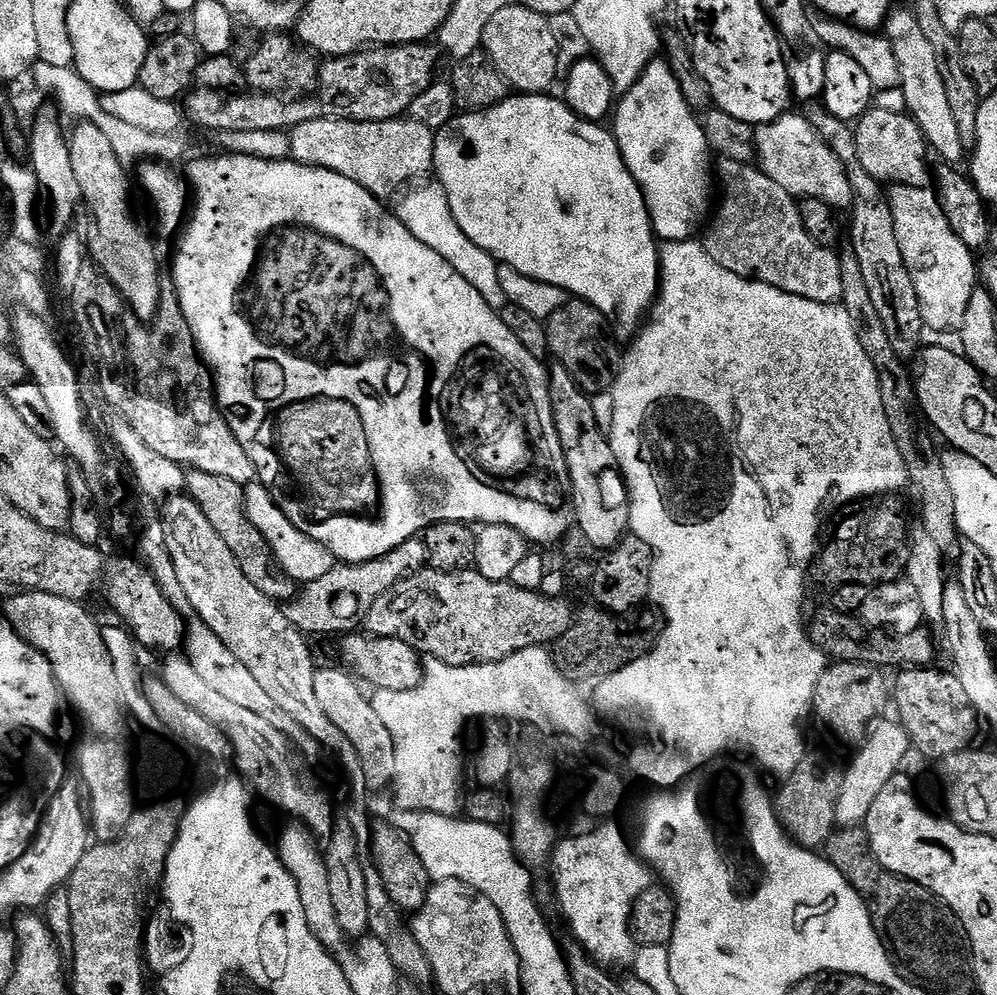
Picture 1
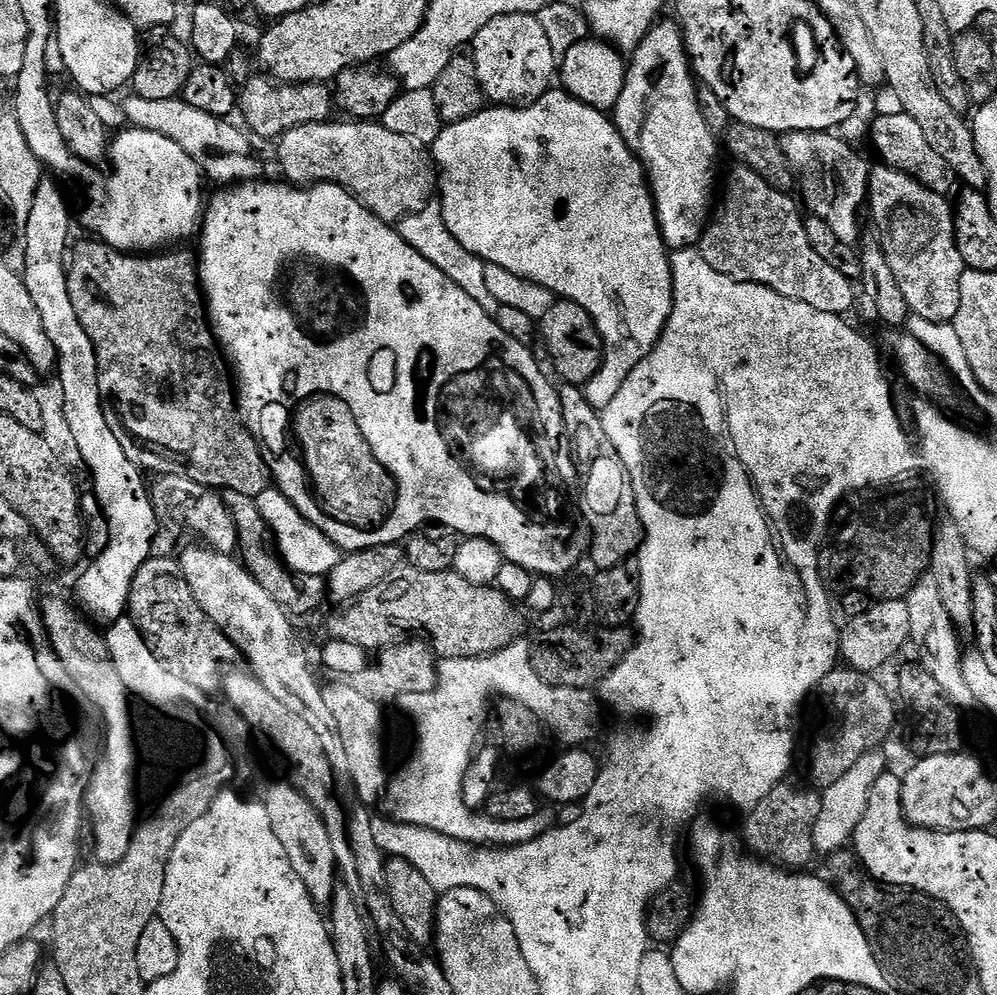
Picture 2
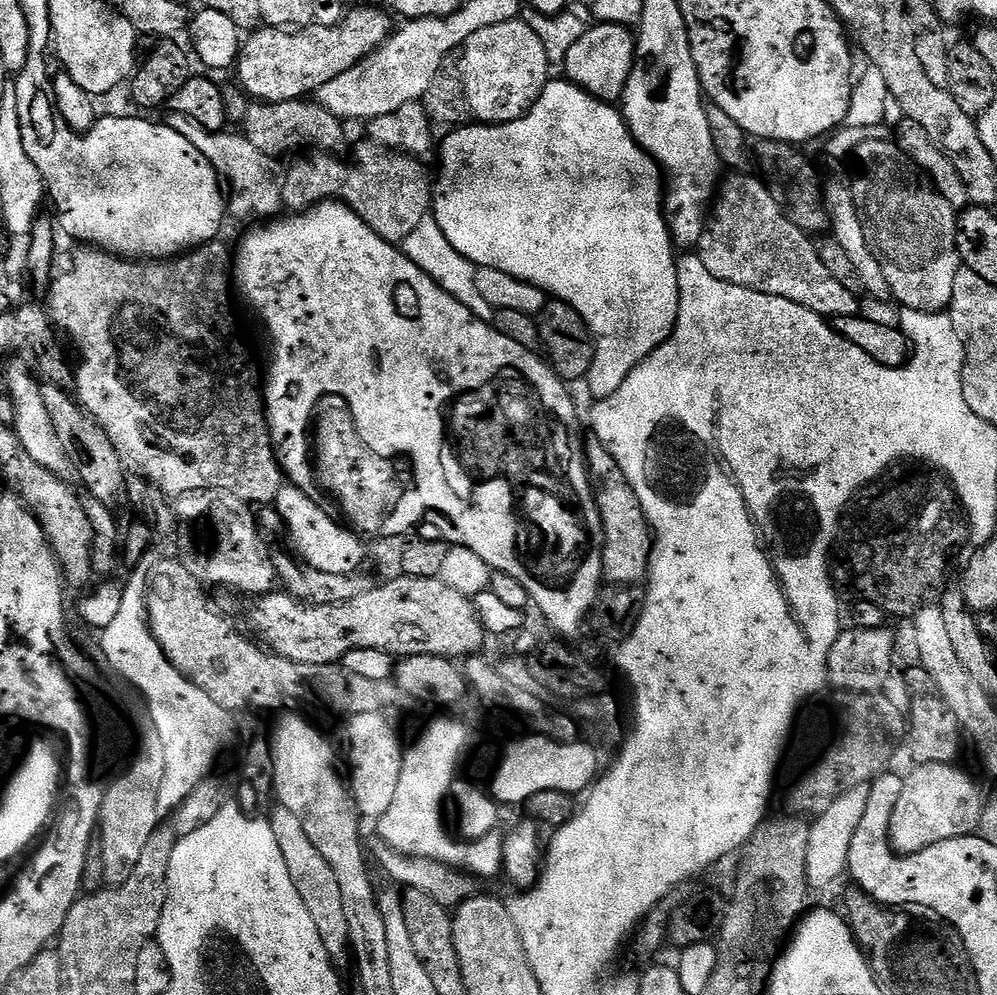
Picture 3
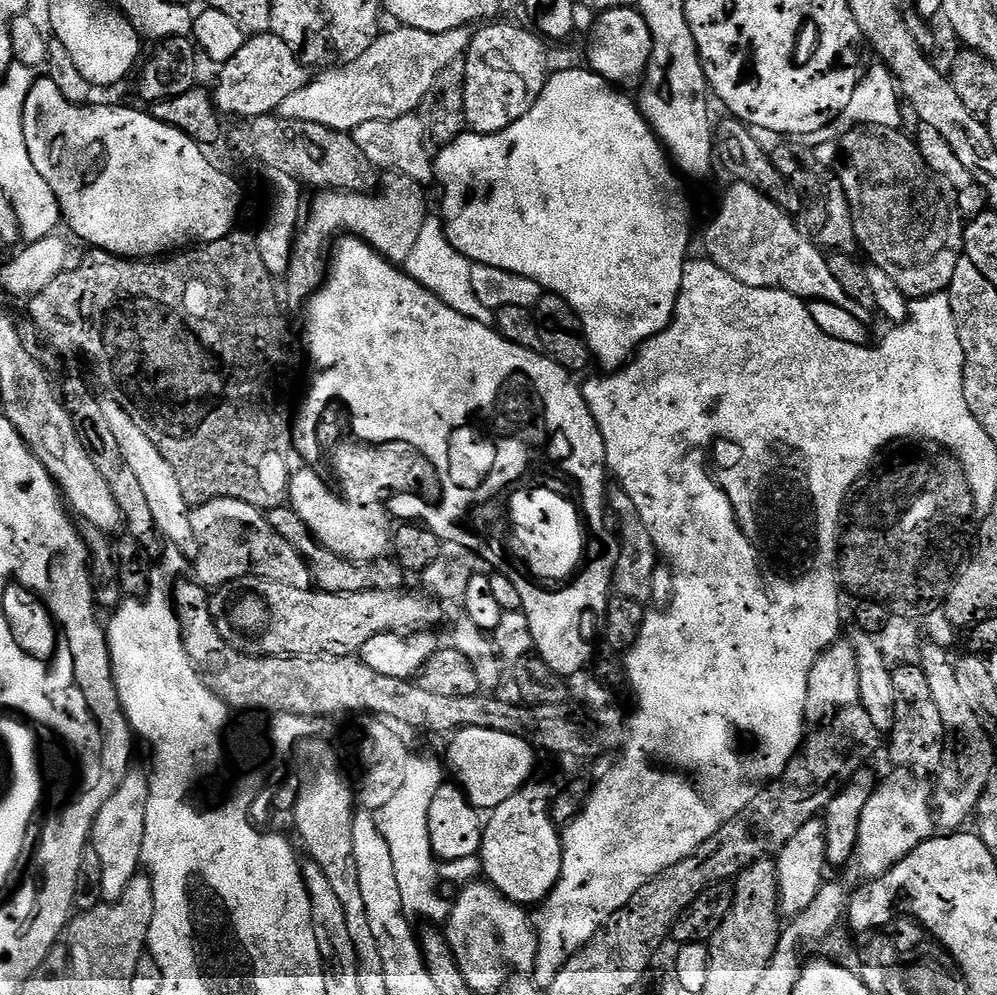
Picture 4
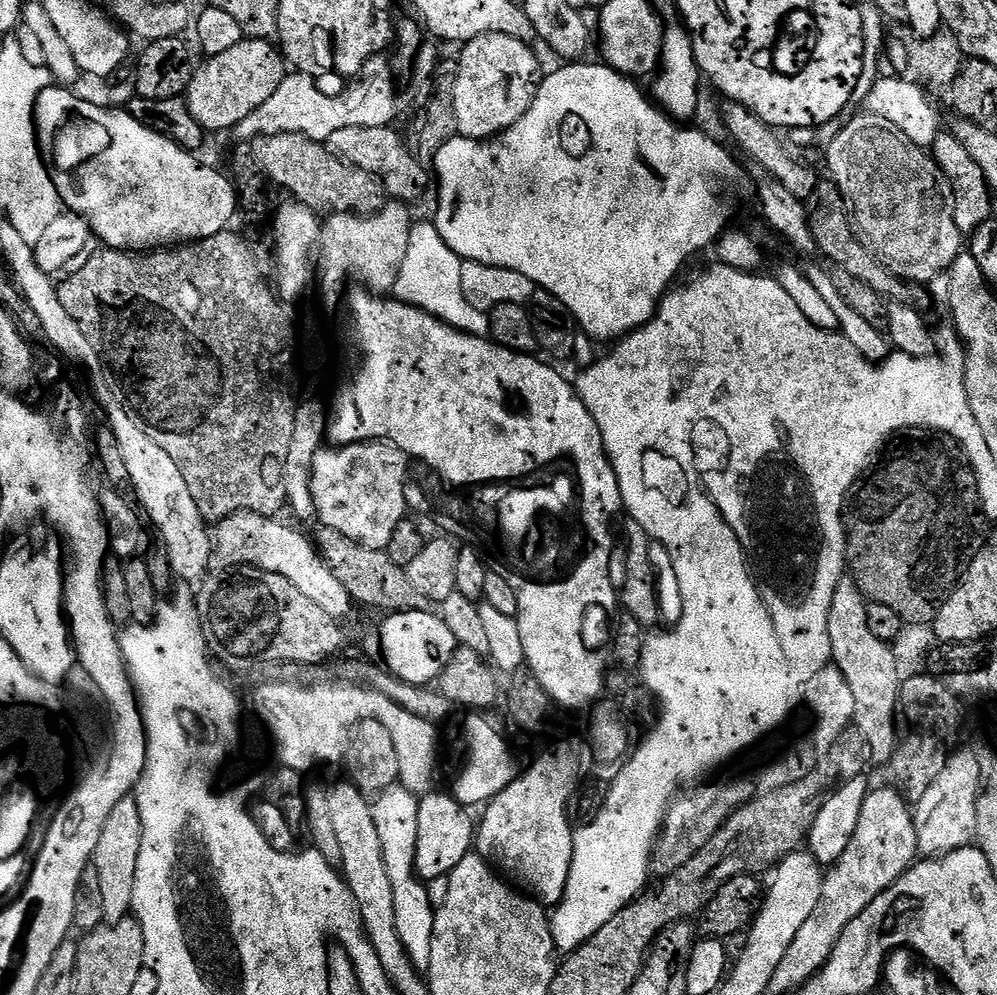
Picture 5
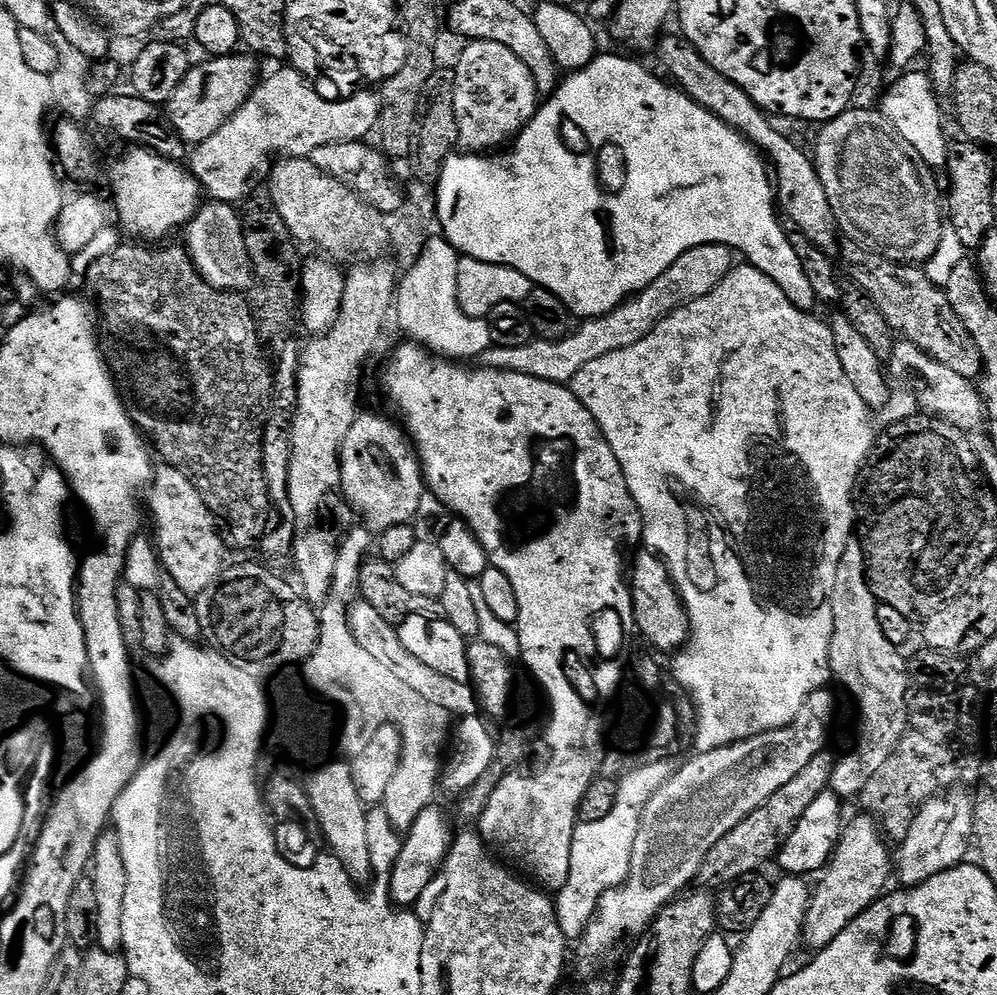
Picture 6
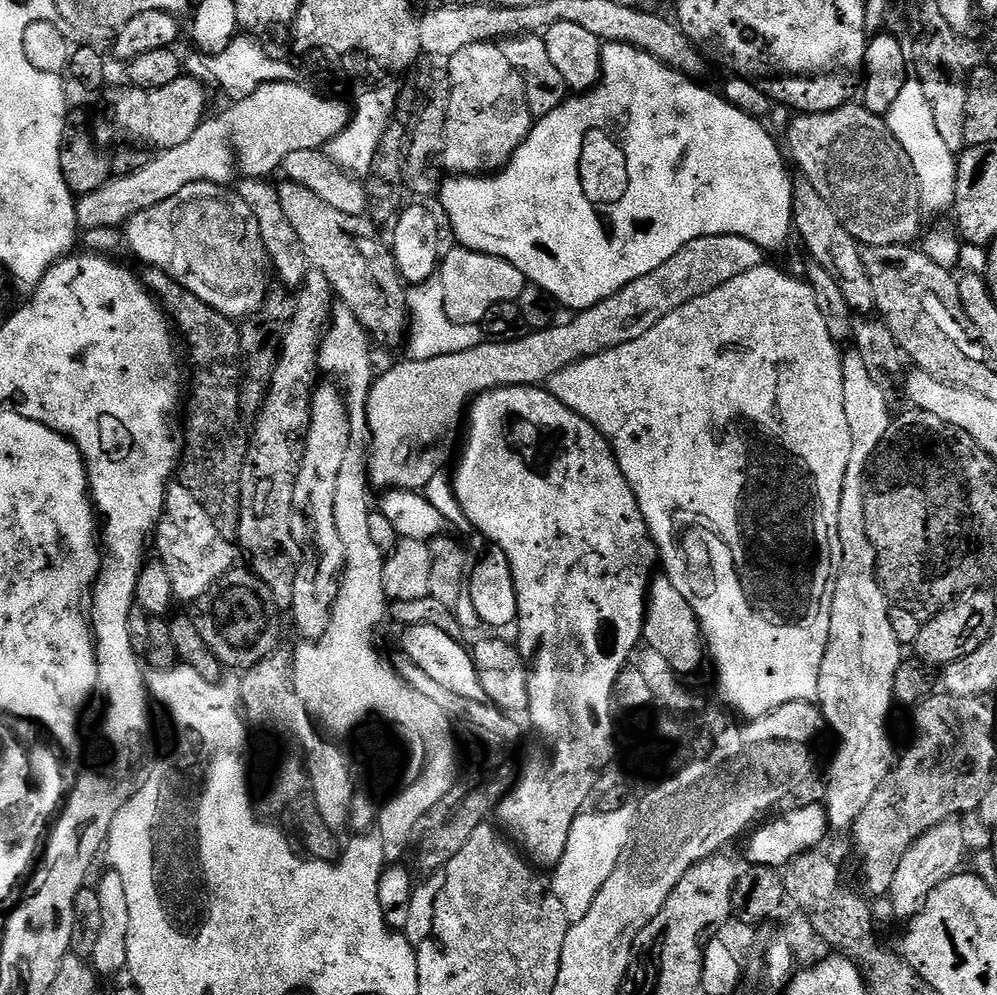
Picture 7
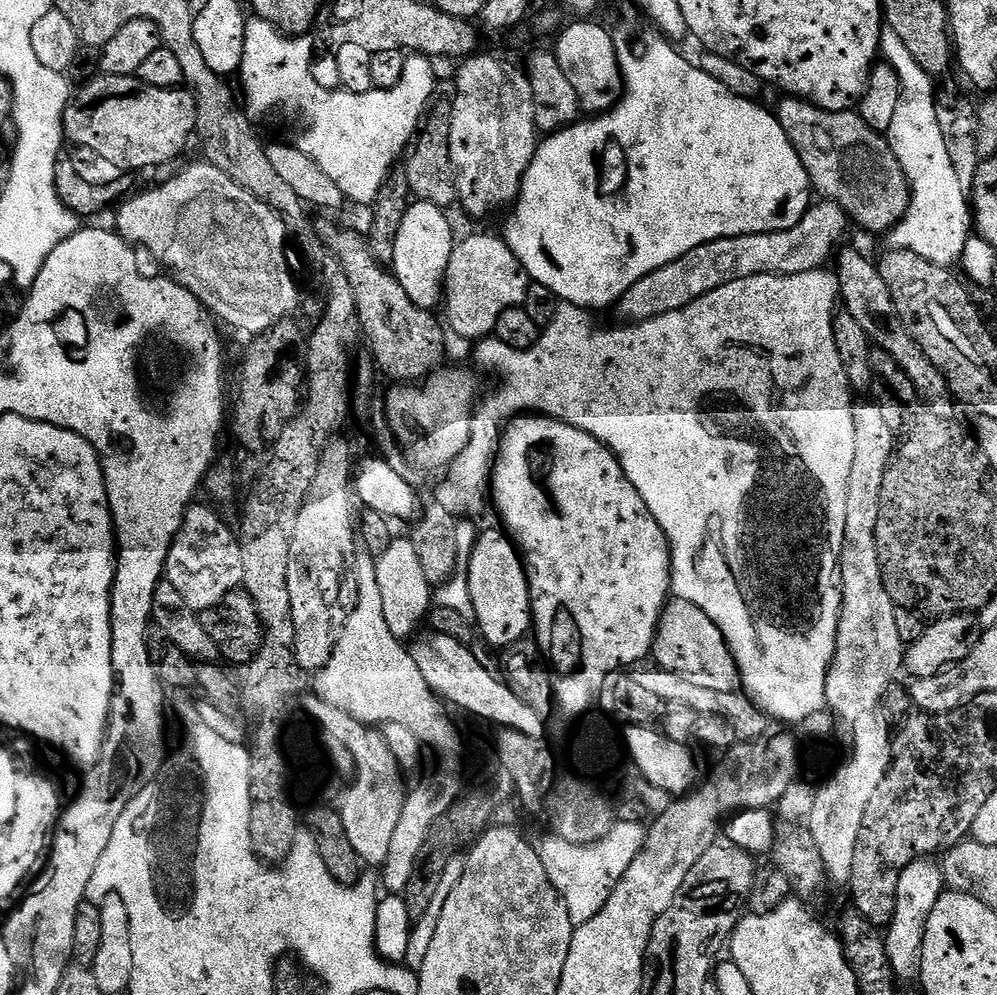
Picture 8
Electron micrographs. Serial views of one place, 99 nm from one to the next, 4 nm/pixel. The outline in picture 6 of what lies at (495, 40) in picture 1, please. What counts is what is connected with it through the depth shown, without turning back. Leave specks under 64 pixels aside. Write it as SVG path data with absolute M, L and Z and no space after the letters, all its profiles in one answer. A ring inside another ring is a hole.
M474 40L463 46L464 53L454 67L454 114L460 135L458 144L469 153L484 154L507 145L520 135L536 112L538 93L526 63L506 46L486 40Z

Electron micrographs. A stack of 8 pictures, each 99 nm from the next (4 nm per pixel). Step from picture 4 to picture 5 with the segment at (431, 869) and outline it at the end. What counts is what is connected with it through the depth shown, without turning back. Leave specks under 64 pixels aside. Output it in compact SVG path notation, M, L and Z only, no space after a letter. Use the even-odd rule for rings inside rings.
M408 798L405 804L384 804L375 813L378 837L381 839L382 854L385 858L386 873L393 887L394 914L397 920L398 934L402 946L408 951L408 956L416 969L424 972L430 964L430 942L434 934L433 904L428 897L427 887L414 871L416 855L416 839L418 838L418 803Z

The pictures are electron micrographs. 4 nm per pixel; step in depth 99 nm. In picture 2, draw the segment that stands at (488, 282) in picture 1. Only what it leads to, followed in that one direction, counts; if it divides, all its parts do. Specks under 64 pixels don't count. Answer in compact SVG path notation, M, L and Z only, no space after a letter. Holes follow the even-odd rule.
M439 207L423 208L421 212L415 212L414 215L399 221L398 231L407 244L414 246L414 250L418 250L422 258L426 258L426 262L434 262L434 266L438 266L438 270L442 270L442 274L446 274L450 282L466 290L466 294L470 294L470 298L474 298L474 302L478 302L482 310L494 314L500 309L498 298L493 298L486 286L486 264L474 254L470 254L470 250L466 250L466 246L462 246L462 242L452 236L444 221L444 213Z

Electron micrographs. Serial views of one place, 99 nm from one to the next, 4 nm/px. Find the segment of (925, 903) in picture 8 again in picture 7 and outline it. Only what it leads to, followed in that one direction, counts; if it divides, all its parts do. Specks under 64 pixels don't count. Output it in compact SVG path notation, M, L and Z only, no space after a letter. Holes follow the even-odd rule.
M955 820L932 827L903 855L894 872L894 878L891 879L891 890L888 895L888 902L902 920L916 916L929 894L946 878L955 875L961 869L959 867L966 852L966 834L959 824L961 823Z

